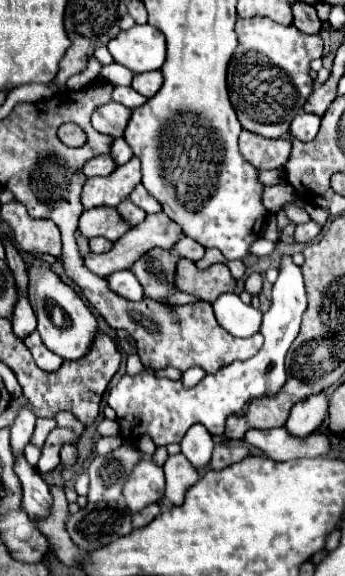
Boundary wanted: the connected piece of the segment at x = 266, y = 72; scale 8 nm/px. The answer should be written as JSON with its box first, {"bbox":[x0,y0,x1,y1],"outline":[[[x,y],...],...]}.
{"bbox":[228,18,322,138],"outline":[[[238,18],[236,20],[238,46],[228,64],[228,94],[232,108],[244,130],[260,134],[264,138],[284,138],[288,134],[290,122],[294,116],[302,114],[302,106],[306,98],[312,94],[312,78],[310,78],[310,62],[322,58],[322,36],[320,34],[304,34],[294,26],[282,26],[268,18]]]}

